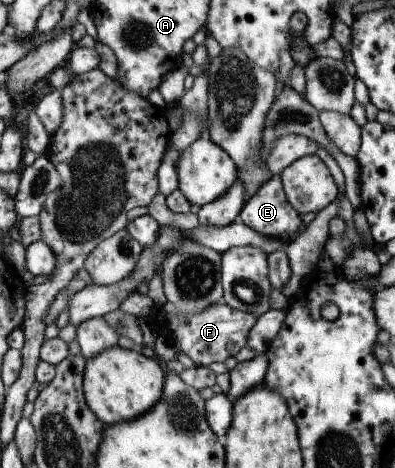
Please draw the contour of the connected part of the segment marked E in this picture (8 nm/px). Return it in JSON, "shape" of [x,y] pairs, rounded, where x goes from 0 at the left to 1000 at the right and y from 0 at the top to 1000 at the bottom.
{"shape":[[[694,374],[643,410],[628,432],[615,434],[597,468],[668,509],[727,515],[757,498],[762,476],[757,459],[724,429],[711,376]]]}

